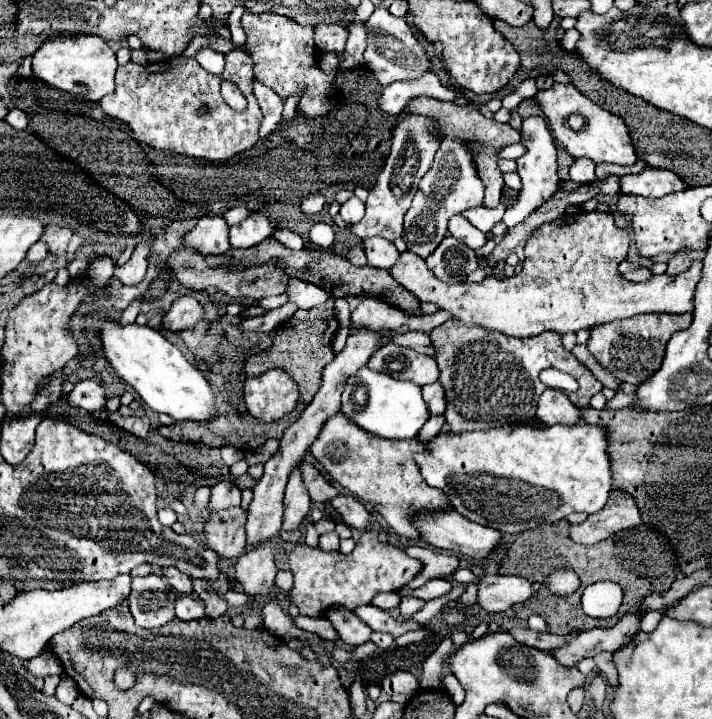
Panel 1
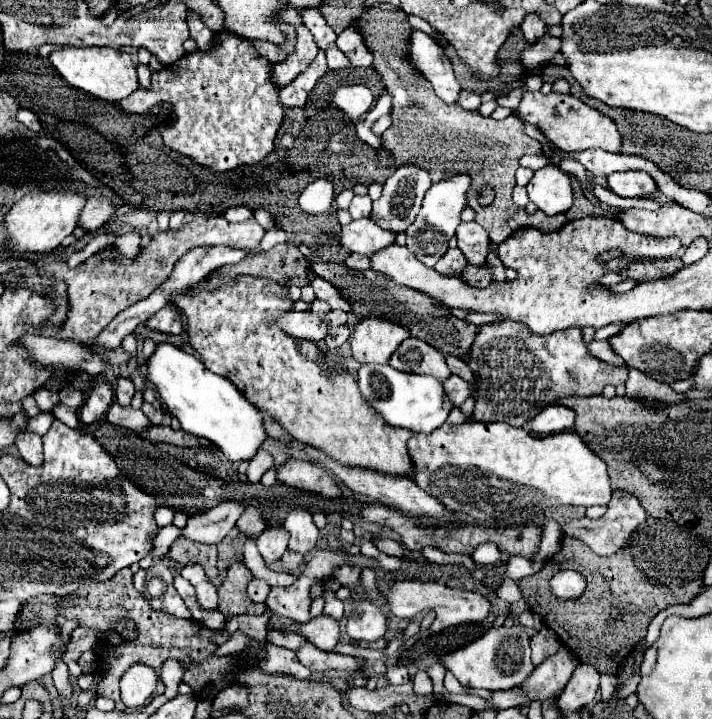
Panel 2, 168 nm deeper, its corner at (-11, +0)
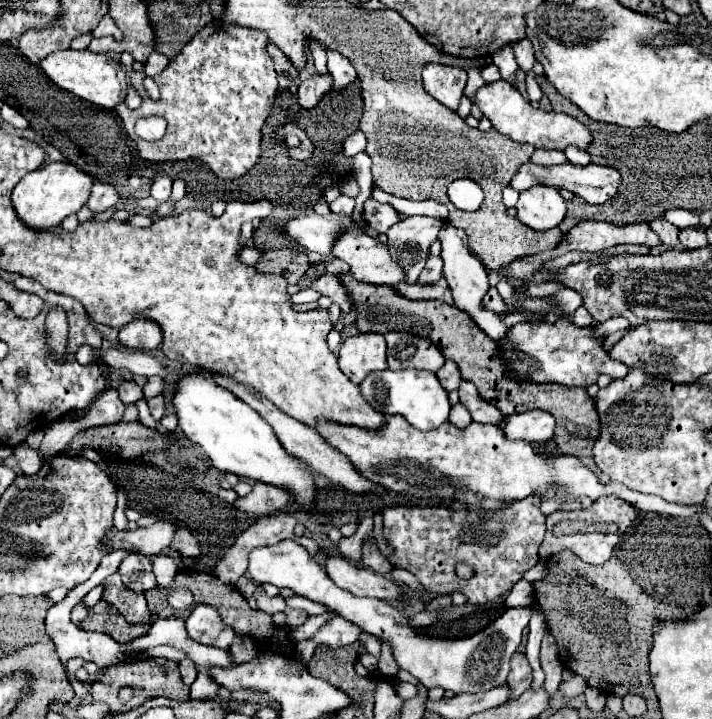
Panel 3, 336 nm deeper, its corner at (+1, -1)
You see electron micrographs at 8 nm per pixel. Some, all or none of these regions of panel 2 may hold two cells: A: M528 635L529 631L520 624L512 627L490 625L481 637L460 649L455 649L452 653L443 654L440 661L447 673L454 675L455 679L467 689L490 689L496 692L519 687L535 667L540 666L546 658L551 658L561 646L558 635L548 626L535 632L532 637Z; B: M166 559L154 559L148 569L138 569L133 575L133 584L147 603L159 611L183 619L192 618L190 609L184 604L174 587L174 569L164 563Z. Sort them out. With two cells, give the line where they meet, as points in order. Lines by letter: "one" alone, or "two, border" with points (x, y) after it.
A: two, border (530, 637), (530, 660), (535, 666)
B: one

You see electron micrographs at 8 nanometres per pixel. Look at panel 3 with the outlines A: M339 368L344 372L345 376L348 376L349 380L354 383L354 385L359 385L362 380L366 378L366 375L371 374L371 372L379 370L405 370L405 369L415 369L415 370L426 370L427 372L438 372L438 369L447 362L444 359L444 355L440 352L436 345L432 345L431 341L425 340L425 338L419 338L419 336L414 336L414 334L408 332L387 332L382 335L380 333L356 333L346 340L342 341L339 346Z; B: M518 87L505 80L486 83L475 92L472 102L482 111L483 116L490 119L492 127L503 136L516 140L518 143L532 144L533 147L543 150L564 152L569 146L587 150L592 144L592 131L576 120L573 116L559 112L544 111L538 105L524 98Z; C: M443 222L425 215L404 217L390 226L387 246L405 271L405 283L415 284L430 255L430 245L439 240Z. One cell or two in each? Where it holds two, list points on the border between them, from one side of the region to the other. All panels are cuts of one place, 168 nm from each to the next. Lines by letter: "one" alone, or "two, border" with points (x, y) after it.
A: two, border (384, 335), (386, 352), (387, 368)
B: one
C: one

